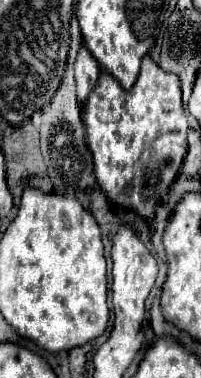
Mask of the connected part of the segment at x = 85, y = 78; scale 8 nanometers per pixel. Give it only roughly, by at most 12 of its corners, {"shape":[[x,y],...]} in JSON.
{"shape":[[84,44],[74,62],[76,96],[82,104],[96,86],[100,66]]}

